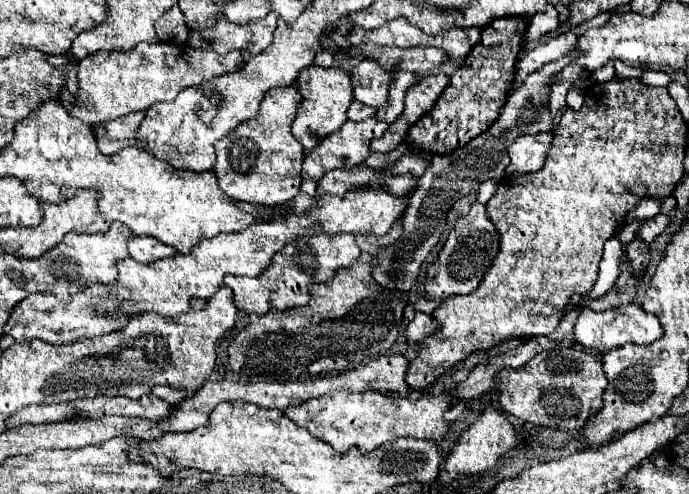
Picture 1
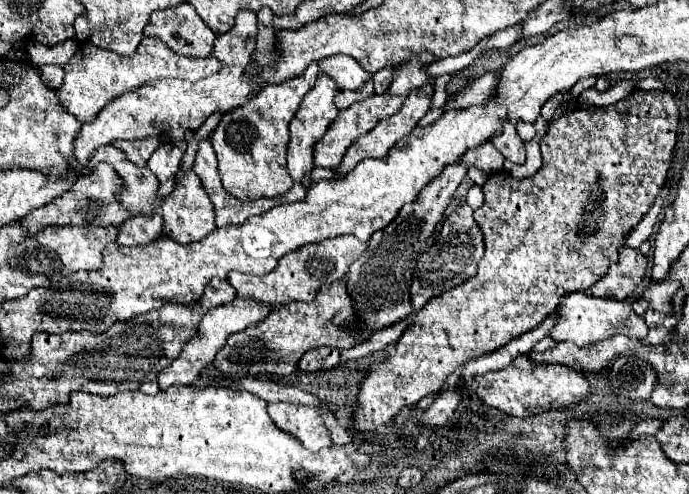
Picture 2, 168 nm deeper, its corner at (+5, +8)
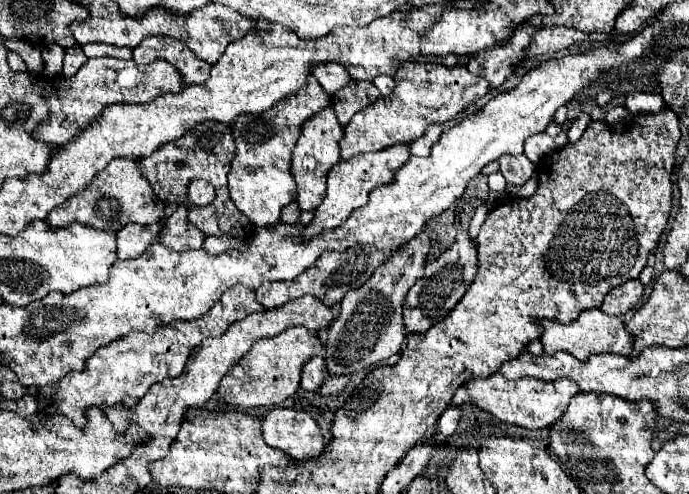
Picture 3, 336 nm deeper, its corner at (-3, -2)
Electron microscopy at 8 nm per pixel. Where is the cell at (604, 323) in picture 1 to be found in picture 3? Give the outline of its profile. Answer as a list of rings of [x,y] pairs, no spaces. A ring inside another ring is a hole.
[[[601,309],[583,311],[579,315],[579,319],[575,319],[569,325],[559,325],[555,321],[541,321],[541,327],[543,327],[543,333],[541,333],[539,341],[547,355],[553,355],[557,351],[569,351],[575,359],[585,361],[591,355],[599,355],[599,353],[629,355],[629,347],[633,345],[633,337],[625,331],[623,321],[619,317],[605,315]]]

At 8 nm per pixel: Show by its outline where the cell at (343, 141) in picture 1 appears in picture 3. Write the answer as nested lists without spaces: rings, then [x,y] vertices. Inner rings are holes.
[[[405,63],[395,73],[395,91],[387,97],[379,97],[375,103],[355,113],[343,129],[345,135],[339,141],[341,159],[351,159],[353,155],[365,151],[381,151],[395,143],[413,143],[425,135],[431,123],[445,123],[453,119],[491,89],[491,83],[469,73],[463,65],[447,69],[435,63]]]

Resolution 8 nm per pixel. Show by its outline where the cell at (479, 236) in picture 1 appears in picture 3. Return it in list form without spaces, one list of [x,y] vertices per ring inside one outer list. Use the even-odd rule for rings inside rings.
[[[459,233],[453,247],[445,251],[439,259],[429,261],[425,265],[425,273],[417,283],[409,289],[403,305],[403,323],[407,329],[407,335],[411,333],[425,333],[433,323],[441,321],[465,295],[467,287],[473,283],[473,277],[477,273],[477,249],[467,239],[467,233]]]

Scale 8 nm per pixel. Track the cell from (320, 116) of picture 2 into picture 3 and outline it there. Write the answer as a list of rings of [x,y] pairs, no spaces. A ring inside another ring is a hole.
[[[331,107],[317,113],[313,119],[309,119],[309,123],[305,123],[291,157],[291,173],[297,183],[297,205],[301,211],[311,211],[321,203],[327,187],[327,173],[341,159],[339,157],[341,135],[343,135],[343,129],[337,123]]]

